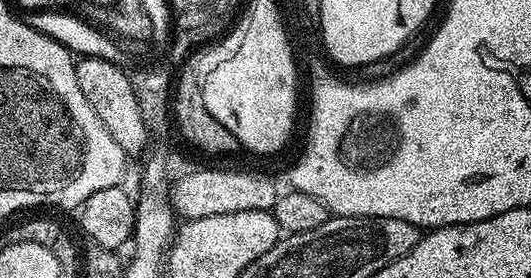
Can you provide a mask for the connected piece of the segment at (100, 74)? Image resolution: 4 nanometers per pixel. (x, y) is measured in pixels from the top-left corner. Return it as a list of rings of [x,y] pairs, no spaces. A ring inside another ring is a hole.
[[[79,57],[76,62],[76,80],[80,84],[80,92],[84,92],[84,100],[92,104],[92,112],[100,116],[104,128],[108,128],[112,140],[120,144],[126,155],[145,155],[146,141],[152,134],[146,129],[144,117],[141,115],[140,104],[136,92],[133,91],[129,73],[117,61],[104,58]]]

